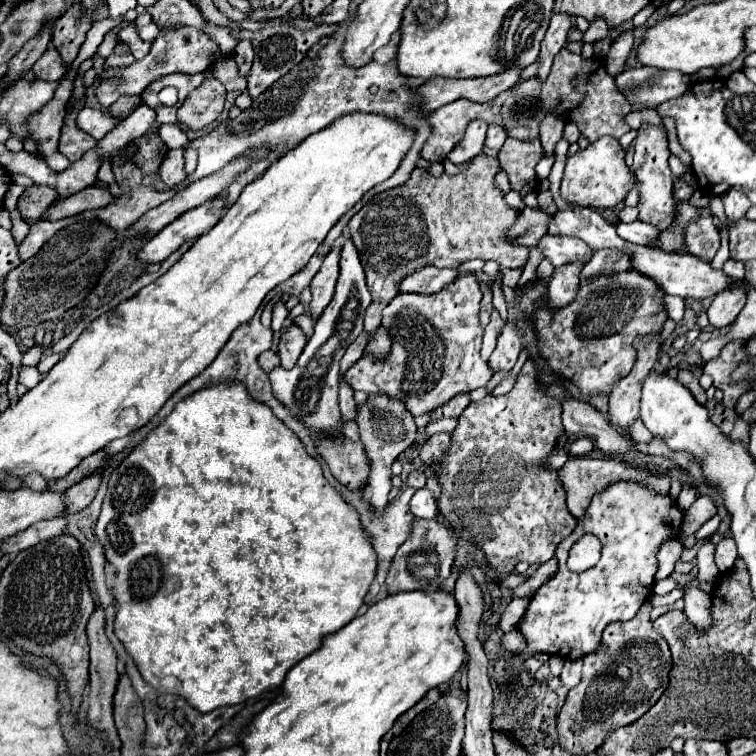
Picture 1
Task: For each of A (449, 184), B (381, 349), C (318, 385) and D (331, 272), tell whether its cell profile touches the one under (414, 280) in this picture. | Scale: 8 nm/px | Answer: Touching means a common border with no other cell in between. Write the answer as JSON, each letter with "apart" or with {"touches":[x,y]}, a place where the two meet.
{"A":{"touches":[422,268]},"B":"apart","C":"apart","D":"apart"}

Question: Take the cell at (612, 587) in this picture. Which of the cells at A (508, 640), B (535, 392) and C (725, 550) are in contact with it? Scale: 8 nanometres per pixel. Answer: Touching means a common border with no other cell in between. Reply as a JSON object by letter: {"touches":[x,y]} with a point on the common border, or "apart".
{"A":{"touches":[525,643]},"B":{"touches":[561,541]},"C":"apart"}

